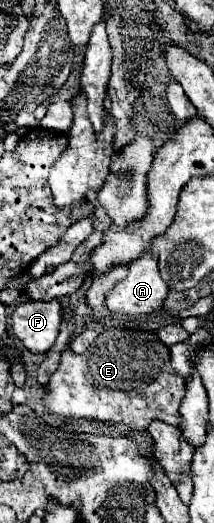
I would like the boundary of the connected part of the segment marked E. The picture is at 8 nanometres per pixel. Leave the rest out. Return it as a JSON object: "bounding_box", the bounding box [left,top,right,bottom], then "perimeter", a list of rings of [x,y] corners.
{"bounding_box":[43,329,185,429],"perimeter":[[[107,329],[103,331],[85,353],[63,351],[57,371],[43,387],[43,405],[51,415],[63,419],[87,419],[87,421],[109,421],[125,423],[129,429],[147,429],[153,419],[161,419],[171,425],[181,425],[179,403],[185,395],[185,379],[175,375],[169,361],[169,347],[165,347],[157,335],[129,329]]]}

